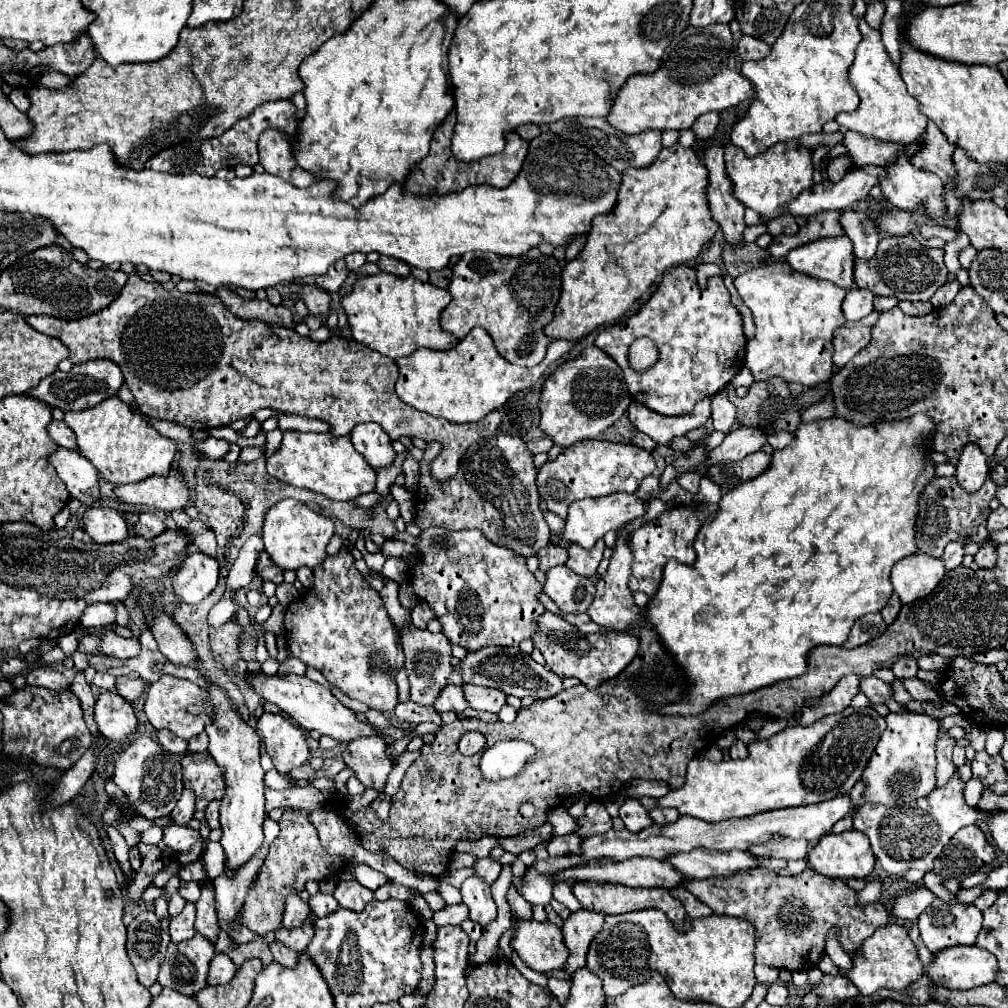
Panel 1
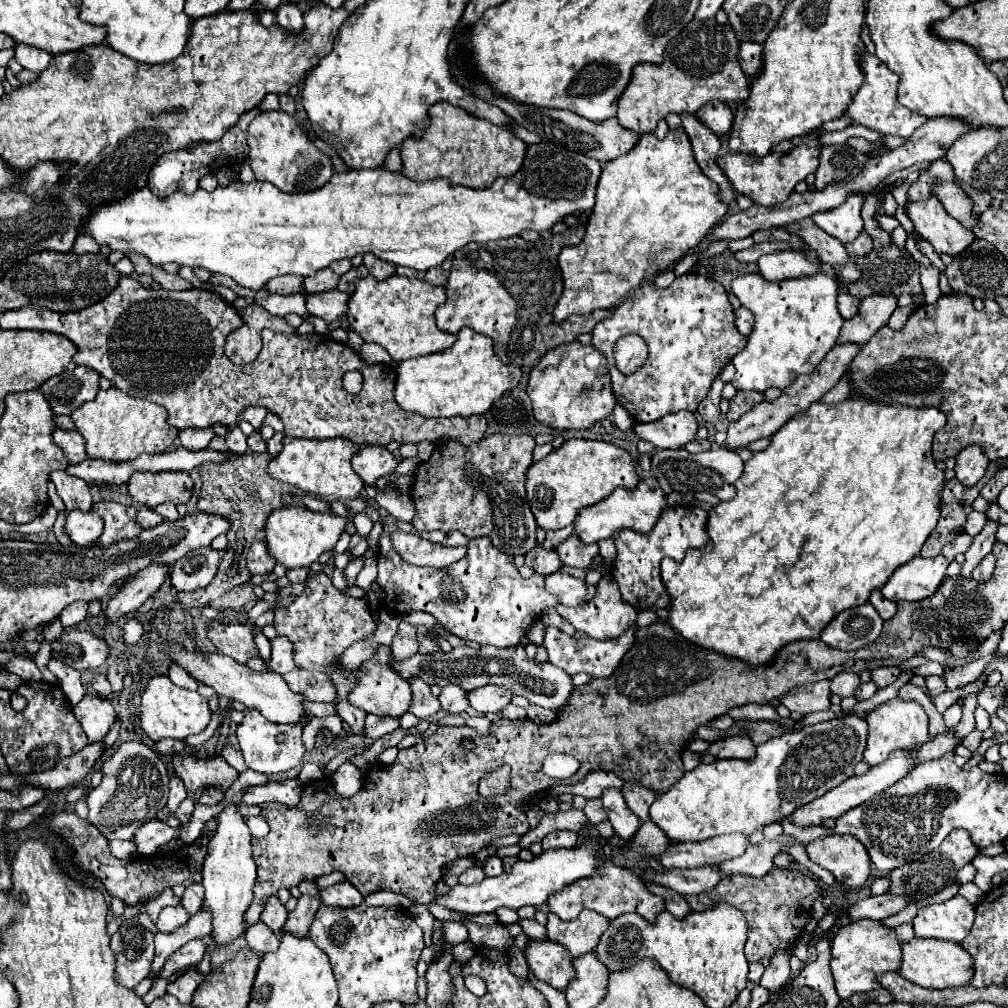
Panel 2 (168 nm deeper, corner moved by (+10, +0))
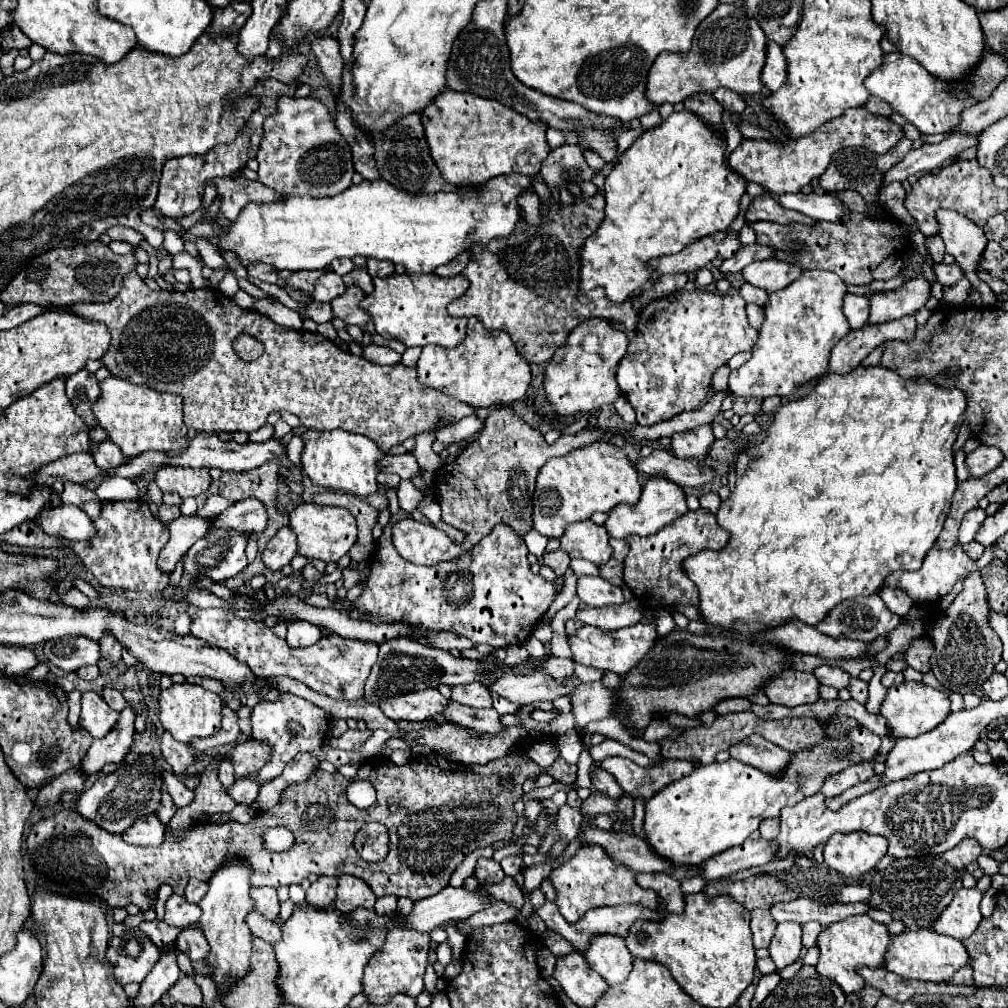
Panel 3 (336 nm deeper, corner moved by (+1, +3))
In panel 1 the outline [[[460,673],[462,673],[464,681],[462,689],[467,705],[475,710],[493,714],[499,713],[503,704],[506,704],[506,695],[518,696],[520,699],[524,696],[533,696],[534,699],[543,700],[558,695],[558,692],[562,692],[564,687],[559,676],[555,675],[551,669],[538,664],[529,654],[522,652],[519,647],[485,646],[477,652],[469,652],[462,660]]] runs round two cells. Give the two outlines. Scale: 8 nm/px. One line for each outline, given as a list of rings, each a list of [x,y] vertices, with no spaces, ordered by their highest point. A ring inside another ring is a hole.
[[[485,646],[477,652],[469,652],[462,660],[460,673],[462,673],[464,683],[496,688],[505,695],[518,696],[520,699],[524,696],[533,696],[534,699],[540,700],[551,698],[551,696],[558,695],[558,692],[562,692],[564,687],[559,676],[555,675],[551,669],[538,664],[529,654],[522,652],[519,647]]]
[[[464,683],[462,689],[467,705],[475,710],[497,714],[503,704],[506,704],[506,695],[496,688]]]

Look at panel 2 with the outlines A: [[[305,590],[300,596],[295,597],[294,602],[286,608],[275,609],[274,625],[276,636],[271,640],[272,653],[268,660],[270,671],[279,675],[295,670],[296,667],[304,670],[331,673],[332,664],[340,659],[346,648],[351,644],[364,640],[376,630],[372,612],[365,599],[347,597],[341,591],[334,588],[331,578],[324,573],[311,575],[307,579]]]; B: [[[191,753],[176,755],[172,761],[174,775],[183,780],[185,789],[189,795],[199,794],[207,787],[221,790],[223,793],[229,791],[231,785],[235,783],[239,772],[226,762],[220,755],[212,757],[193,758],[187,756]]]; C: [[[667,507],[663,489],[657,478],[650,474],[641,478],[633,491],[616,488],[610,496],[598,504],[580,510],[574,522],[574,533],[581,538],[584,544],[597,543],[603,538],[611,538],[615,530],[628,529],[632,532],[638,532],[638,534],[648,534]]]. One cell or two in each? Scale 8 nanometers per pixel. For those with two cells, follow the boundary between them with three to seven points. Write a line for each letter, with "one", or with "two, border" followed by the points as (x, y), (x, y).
A: two, border (276, 635), (284, 635), (291, 642), (293, 646), (293, 661), (296, 666)
B: one
C: one

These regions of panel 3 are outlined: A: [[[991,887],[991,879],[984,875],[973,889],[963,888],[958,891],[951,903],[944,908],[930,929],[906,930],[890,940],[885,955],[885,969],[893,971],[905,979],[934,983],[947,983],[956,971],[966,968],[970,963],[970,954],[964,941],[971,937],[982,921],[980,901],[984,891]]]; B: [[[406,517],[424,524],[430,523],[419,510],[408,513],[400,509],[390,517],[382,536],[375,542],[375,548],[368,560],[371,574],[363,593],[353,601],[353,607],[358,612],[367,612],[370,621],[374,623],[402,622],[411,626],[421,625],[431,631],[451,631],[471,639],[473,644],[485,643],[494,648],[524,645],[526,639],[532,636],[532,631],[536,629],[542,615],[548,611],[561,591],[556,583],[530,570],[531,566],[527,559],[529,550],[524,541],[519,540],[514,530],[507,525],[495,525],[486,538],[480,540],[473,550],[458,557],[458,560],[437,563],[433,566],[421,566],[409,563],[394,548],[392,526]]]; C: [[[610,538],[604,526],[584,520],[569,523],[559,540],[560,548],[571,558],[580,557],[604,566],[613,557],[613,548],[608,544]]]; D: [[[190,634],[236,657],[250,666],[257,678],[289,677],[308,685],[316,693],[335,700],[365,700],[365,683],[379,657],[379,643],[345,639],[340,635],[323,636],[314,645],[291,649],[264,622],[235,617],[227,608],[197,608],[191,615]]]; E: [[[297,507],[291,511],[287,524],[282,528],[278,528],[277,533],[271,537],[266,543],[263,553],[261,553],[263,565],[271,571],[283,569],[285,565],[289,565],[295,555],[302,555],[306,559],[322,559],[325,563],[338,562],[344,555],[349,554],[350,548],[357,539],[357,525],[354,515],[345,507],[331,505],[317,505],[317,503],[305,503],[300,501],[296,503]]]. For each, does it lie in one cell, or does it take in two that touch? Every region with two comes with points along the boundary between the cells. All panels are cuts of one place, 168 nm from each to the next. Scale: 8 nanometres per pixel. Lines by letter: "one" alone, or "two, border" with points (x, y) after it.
A: two, border (931, 929), (938, 933), (959, 938), (963, 942)
B: one
C: one
D: one
E: two, border (287, 524), (294, 533), (297, 554)

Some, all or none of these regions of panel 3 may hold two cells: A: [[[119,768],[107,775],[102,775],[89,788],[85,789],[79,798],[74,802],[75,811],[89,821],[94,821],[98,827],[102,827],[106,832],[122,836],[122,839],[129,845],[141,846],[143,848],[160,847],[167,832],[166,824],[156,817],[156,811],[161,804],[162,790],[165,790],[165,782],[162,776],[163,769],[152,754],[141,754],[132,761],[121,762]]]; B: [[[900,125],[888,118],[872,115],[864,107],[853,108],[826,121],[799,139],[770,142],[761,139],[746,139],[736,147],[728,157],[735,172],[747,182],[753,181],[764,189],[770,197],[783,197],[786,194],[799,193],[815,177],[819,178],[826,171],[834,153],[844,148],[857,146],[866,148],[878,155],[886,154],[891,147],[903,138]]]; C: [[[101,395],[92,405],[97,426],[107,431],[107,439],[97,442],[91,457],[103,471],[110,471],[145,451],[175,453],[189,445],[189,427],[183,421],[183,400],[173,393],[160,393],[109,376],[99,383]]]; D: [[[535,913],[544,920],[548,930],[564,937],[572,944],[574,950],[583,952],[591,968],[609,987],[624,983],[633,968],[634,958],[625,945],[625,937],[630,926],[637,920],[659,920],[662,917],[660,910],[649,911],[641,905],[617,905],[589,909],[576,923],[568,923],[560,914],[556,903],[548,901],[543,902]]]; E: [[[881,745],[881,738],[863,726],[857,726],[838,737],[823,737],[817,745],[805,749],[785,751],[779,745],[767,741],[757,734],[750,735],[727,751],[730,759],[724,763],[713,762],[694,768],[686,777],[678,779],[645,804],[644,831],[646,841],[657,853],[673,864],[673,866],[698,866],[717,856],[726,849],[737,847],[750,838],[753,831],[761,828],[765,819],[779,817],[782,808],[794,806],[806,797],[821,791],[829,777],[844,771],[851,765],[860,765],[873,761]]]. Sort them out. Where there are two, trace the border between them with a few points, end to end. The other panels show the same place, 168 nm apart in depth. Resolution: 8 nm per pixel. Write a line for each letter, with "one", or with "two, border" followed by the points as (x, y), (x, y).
A: two, border (155, 813), (151, 812), (146, 816), (142, 816), (127, 831), (120, 835)
B: one
C: two, border (107, 439), (113, 442), (127, 459)
D: two, border (624, 938), (616, 935), (596, 935), (589, 942), (589, 947), (583, 952)
E: two, border (791, 752), (785, 765), (773, 774), (735, 758), (730, 758)

